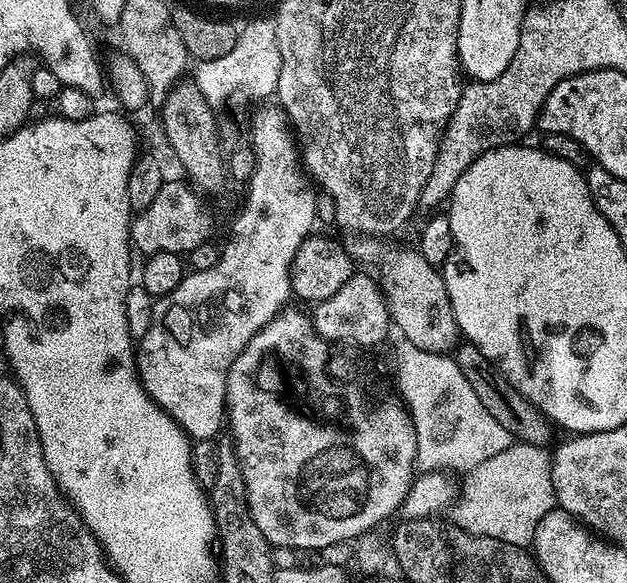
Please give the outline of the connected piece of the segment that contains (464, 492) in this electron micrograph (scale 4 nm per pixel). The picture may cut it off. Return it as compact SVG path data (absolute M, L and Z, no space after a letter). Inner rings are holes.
M516 442L467 471L463 478L464 487L461 490L459 487L458 497L450 506L450 521L467 534L490 536L506 544L528 548L533 545L542 516L557 509L552 460L542 446Z

